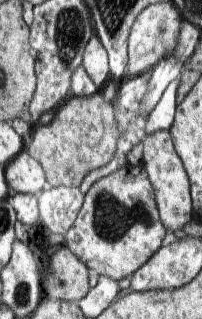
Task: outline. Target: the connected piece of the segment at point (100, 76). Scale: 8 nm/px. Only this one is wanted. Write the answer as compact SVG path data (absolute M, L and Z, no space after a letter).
M93 34L89 39L87 46L82 54L82 65L90 75L91 80L103 90L109 78L109 68L107 68L106 47L103 46L101 39Z

